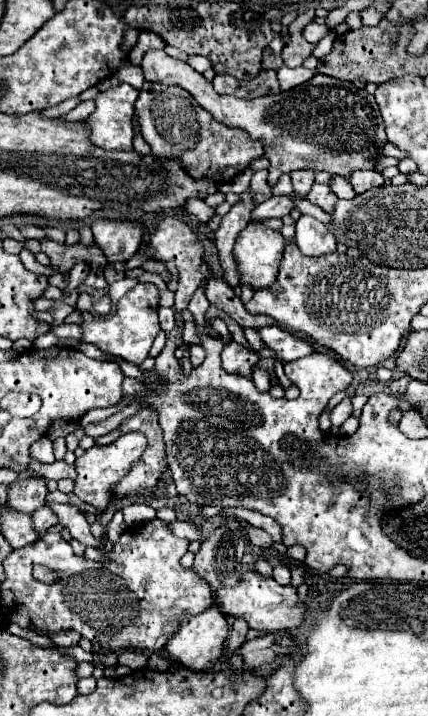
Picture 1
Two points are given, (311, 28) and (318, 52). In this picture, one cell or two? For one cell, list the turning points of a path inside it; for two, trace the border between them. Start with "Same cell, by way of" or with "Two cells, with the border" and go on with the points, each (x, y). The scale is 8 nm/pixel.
Two cells, with the border (313, 44), (316, 44), (318, 43), (318, 41), (321, 41), (322, 37), (325, 37), (327, 35), (329, 29)

